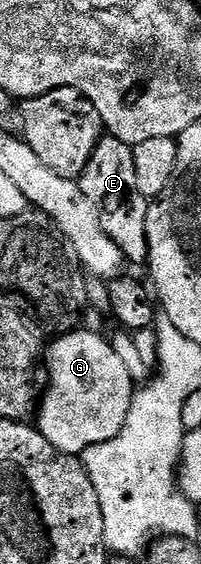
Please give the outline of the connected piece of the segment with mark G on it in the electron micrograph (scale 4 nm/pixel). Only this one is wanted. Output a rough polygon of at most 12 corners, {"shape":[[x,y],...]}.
{"shape":[[102,334],[45,351],[37,430],[82,456],[113,441],[137,387]]}

